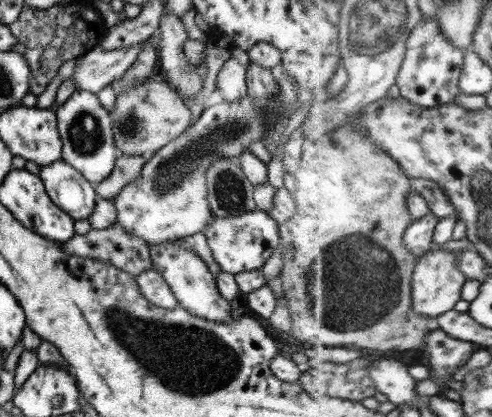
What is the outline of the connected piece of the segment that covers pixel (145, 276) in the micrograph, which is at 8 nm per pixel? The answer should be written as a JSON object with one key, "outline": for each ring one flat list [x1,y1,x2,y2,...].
{"outline":[[151,268,134,277,140,294,142,294,150,304,166,310,178,306,177,300,170,292,170,287,165,283,165,280,160,276,159,272]]}

